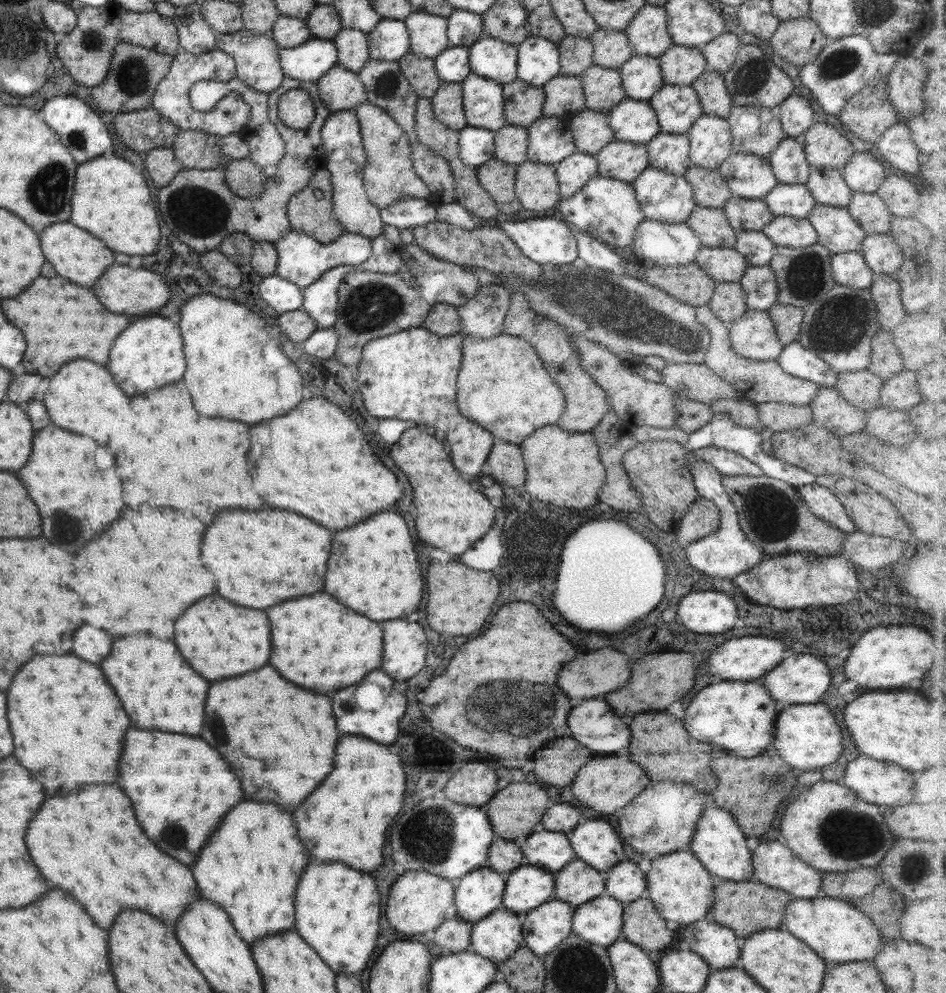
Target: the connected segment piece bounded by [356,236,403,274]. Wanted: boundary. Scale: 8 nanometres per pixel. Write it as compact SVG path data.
M379 236L370 239L371 254L369 258L356 267L360 270L367 270L379 274L391 274L401 267L400 246Z

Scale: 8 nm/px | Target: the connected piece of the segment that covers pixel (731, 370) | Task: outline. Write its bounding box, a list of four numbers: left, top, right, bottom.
[695,305,819,406]

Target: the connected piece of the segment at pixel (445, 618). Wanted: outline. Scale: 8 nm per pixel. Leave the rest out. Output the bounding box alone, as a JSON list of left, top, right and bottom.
[425,562,499,636]

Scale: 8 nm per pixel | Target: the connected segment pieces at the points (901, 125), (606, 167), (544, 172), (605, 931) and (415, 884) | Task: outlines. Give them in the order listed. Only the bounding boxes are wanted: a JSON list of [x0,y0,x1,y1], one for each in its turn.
[[873,120,921,178],[594,140,649,184],[514,162,559,210],[572,894,623,946],[385,870,454,938]]

